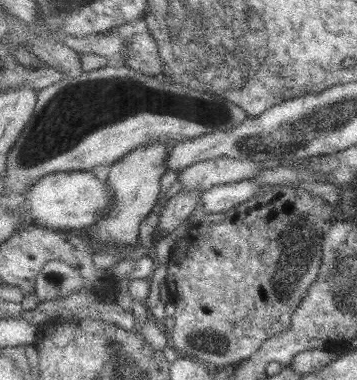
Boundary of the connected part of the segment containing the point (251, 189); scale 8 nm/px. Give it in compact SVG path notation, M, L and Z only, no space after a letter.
M254 179L243 180L214 187L201 193L201 203L205 213L223 213L244 203L260 191L260 184Z

